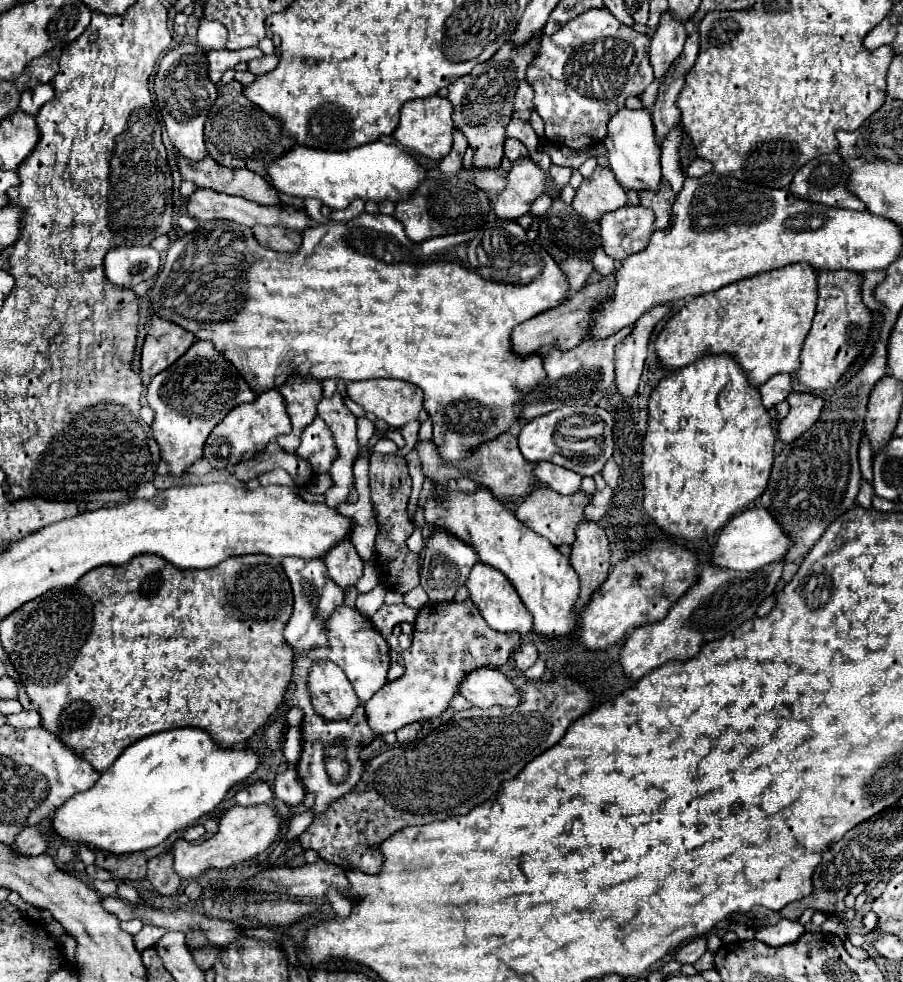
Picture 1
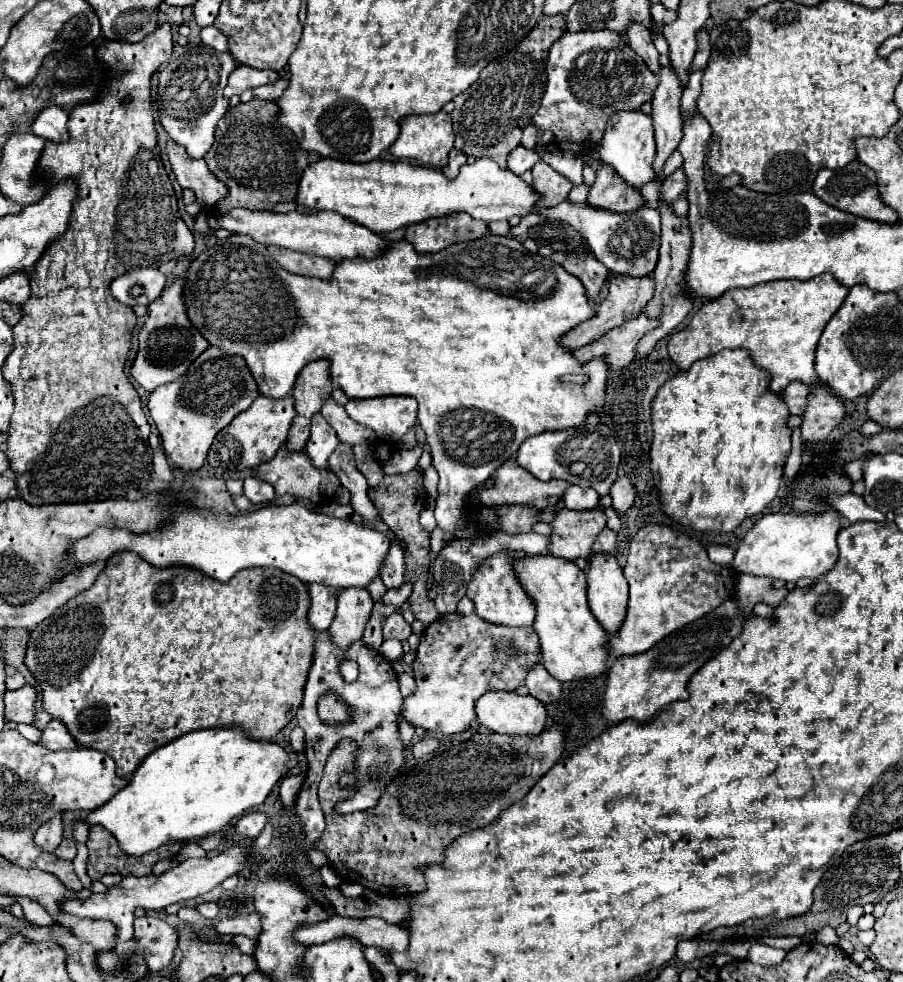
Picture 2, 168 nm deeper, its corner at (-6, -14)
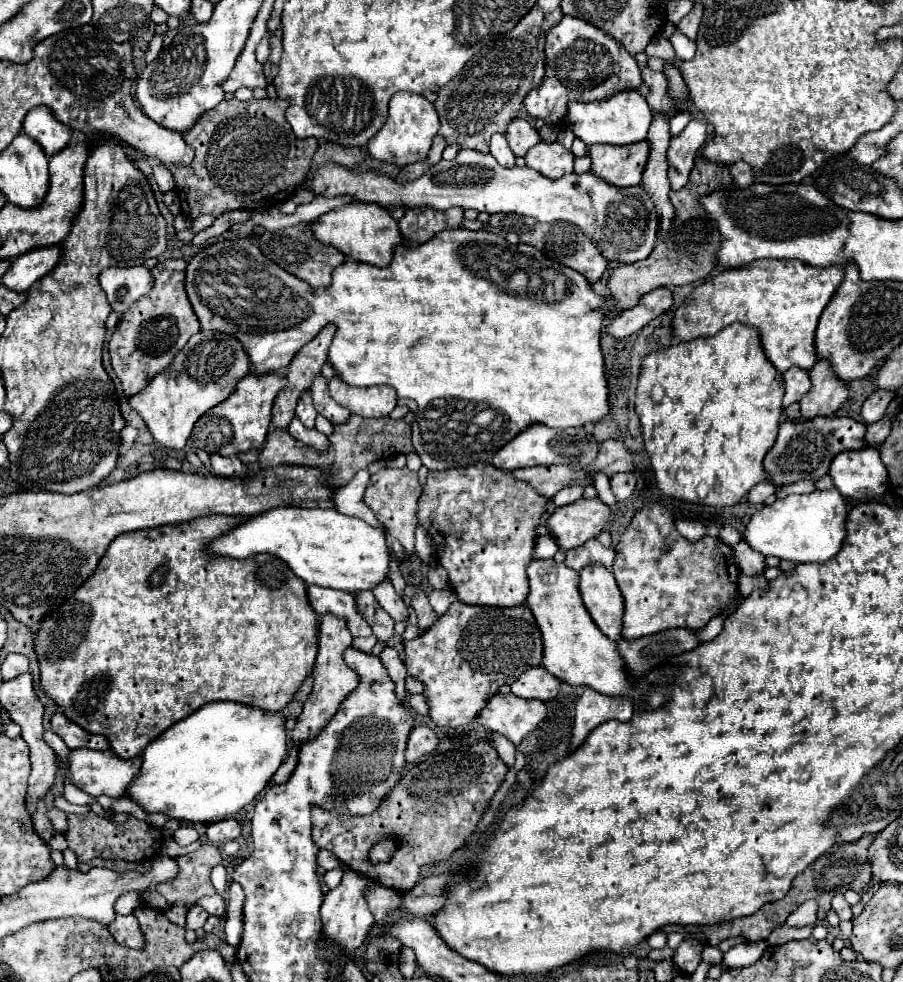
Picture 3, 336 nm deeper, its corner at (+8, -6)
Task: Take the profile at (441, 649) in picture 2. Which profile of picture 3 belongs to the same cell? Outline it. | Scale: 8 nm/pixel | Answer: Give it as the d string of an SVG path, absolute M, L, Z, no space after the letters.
M456 601L446 615L442 615L426 633L404 643L404 663L408 675L420 679L426 689L424 695L430 703L430 717L436 725L464 727L478 717L486 701L500 693L502 685L512 685L528 667L542 665L542 635L532 611L520 607L478 607Z

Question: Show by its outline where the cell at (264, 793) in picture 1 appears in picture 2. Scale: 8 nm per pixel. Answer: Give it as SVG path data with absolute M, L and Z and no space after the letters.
M252 811L252 813L246 813L238 819L236 823L236 831L240 833L240 837L244 839L256 839L260 835L260 831L264 829L268 821L268 815L266 813L258 813L258 811Z

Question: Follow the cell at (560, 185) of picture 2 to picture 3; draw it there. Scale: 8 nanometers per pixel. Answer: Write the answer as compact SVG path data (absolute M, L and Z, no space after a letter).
M540 141L536 147L532 147L526 155L526 165L536 169L538 173L558 179L558 175L568 175L574 171L574 155L568 151L562 143L546 143Z

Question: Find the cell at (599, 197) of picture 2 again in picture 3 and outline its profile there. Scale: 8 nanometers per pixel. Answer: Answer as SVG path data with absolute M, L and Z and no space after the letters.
M648 141L632 143L628 147L592 145L592 173L616 187L630 187L642 181L642 171L648 159Z

